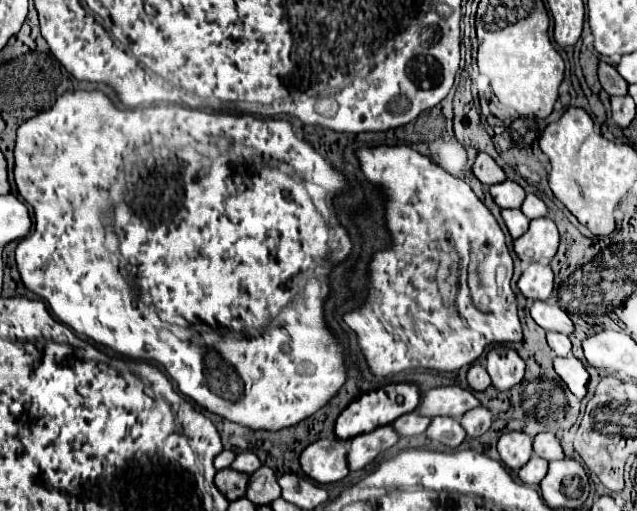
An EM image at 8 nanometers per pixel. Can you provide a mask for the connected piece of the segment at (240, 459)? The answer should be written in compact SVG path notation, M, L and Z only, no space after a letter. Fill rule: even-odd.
M239 453L235 457L235 461L231 463L231 469L247 473L247 475L251 475L253 471L257 471L259 467L261 467L261 461L259 461L259 457L255 453Z

